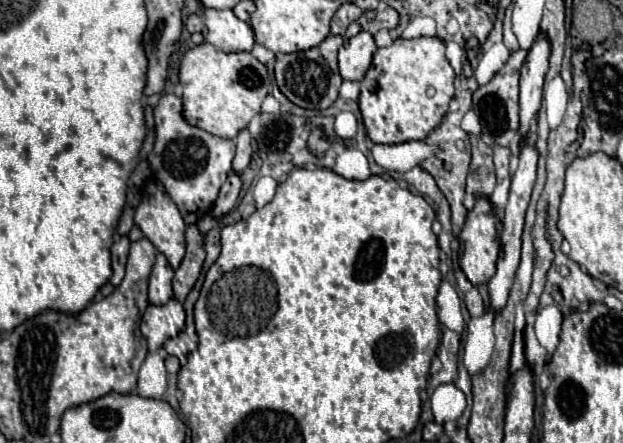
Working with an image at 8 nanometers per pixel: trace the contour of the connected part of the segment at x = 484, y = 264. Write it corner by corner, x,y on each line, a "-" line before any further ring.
476,200
476,206
468,212
464,230
460,232
462,254
458,260
462,272
474,286
486,284
496,272
496,260
500,254
500,232
502,232
502,222
496,218
492,204
488,200

